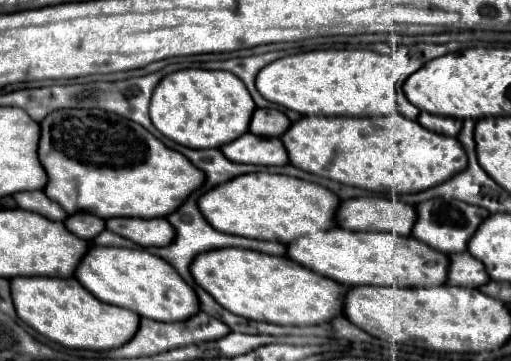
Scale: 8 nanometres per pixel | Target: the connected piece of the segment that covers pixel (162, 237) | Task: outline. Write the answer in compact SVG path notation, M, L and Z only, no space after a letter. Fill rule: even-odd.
M111 218L107 220L107 228L143 248L169 246L175 240L175 228L171 226L171 222L167 222L167 218Z

